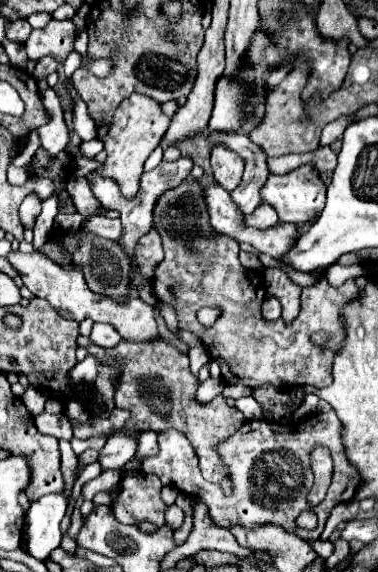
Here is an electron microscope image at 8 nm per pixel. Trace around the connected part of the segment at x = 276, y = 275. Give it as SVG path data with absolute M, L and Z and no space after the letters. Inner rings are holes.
M267 268L263 276L267 283L267 292L275 296L283 306L281 318L285 320L285 324L291 324L299 314L301 288L293 284L283 270L277 268Z

